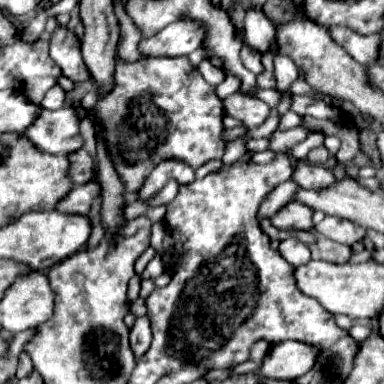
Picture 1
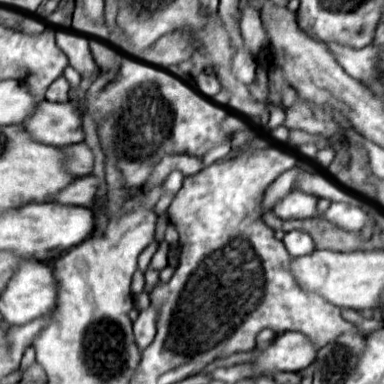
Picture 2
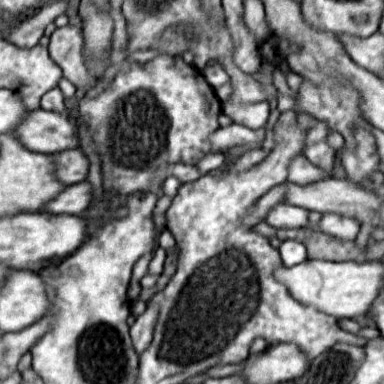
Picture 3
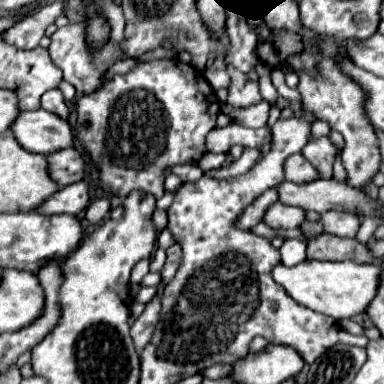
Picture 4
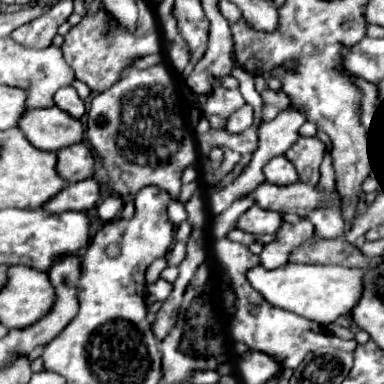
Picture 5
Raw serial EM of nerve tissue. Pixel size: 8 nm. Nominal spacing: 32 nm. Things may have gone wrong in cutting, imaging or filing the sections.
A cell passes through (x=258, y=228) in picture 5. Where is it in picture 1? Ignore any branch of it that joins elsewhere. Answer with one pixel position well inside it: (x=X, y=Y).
(x=295, y=216)

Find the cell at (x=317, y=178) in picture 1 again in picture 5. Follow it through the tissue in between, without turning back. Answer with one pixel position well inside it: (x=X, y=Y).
(x=280, y=172)

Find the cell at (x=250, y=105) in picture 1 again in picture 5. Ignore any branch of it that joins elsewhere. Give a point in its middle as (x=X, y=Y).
(x=243, y=119)

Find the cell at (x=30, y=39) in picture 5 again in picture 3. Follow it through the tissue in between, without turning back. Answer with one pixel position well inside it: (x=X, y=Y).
(x=26, y=35)

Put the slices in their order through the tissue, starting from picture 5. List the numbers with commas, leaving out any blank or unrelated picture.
5, 4, 3, 2, 1

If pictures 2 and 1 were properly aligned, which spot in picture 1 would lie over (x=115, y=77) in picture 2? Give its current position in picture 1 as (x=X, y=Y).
(x=110, y=86)

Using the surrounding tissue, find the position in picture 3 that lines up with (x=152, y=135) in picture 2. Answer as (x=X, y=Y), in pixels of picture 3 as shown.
(x=149, y=141)

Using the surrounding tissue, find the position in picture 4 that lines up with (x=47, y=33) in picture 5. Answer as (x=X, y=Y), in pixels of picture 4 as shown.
(x=35, y=36)

